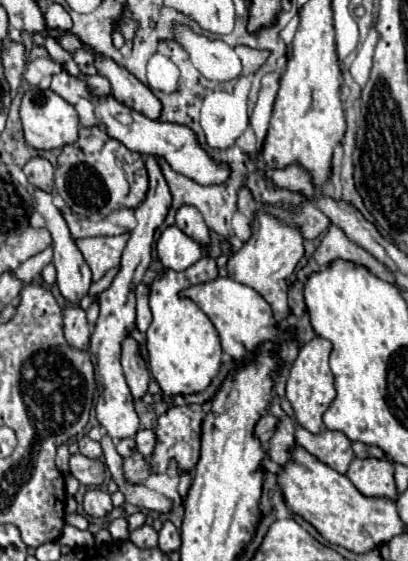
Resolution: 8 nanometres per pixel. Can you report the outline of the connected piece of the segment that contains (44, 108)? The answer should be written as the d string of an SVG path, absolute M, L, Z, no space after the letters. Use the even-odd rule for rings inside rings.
M28 89L22 97L20 105L20 121L24 131L24 141L28 147L36 151L50 151L50 149L62 149L64 145L76 141L78 137L78 113L68 105L60 95L56 95L52 89Z

